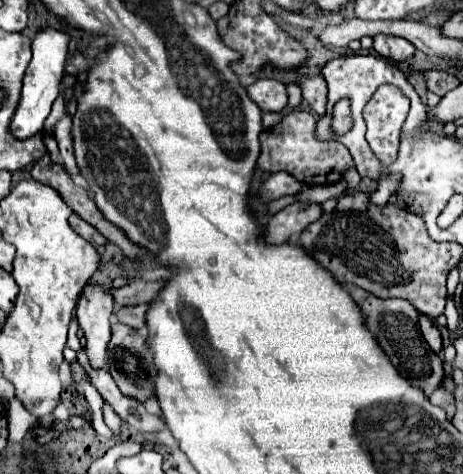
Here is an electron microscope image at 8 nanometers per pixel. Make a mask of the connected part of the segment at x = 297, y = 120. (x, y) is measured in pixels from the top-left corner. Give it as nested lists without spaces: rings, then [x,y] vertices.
[[[291,112],[285,116],[285,120],[271,130],[265,130],[261,134],[261,156],[257,160],[257,166],[261,170],[279,172],[285,170],[293,174],[301,182],[309,182],[315,174],[329,174],[331,170],[337,170],[337,174],[347,180],[351,188],[357,188],[359,184],[359,172],[355,170],[353,158],[349,156],[347,148],[337,140],[317,140],[315,138],[315,118],[309,112]]]

